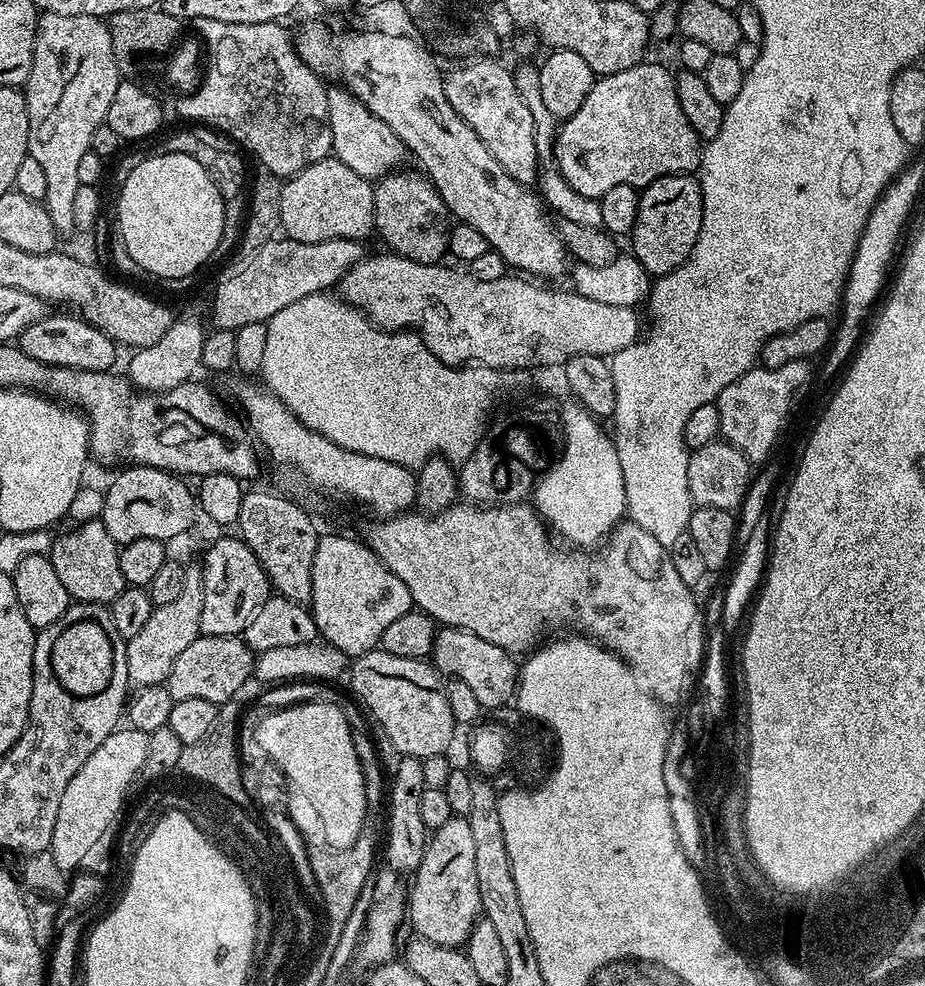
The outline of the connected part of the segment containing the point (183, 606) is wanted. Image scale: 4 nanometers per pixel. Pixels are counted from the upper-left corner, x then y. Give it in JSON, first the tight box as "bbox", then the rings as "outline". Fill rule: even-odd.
{"bbox":[126,567,204,689],"outline":[[[185,567],[182,594],[178,594],[175,602],[153,607],[146,626],[142,626],[142,630],[138,630],[134,638],[127,640],[126,666],[133,689],[145,688],[148,684],[164,684],[174,666],[174,658],[178,658],[178,654],[182,654],[182,650],[186,650],[186,646],[190,646],[190,642],[194,642],[196,637],[201,635],[200,615],[203,593],[204,581],[201,569]]]}

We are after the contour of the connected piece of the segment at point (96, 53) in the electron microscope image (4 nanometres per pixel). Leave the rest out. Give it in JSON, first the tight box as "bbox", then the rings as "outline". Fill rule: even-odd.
{"bbox":[22,12,122,234],"outline":[[[45,12],[37,19],[34,62],[22,91],[30,118],[28,155],[34,157],[46,173],[46,194],[42,203],[57,233],[64,234],[76,228],[74,197],[78,195],[80,185],[78,162],[82,154],[91,149],[94,130],[107,121],[110,102],[114,102],[114,90],[118,90],[120,83],[122,70],[116,65],[114,50],[110,46],[110,30],[101,17]]]}

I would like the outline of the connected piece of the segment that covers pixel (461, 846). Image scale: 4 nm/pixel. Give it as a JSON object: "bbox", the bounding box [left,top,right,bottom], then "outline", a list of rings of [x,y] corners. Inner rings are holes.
{"bbox":[406,816,481,948],"outline":[[[453,816],[446,826],[438,826],[427,837],[422,854],[422,862],[416,867],[412,880],[412,893],[406,899],[406,916],[412,920],[412,928],[421,940],[428,940],[438,946],[457,948],[467,941],[472,927],[481,919],[480,895],[478,894],[478,874],[474,871],[474,837],[470,822],[463,816]]]}

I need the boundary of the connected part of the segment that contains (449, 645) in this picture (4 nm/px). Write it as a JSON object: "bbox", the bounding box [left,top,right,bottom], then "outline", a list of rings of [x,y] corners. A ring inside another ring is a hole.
{"bbox":[430,627,518,709],"outline":[[[441,627],[434,638],[430,660],[437,673],[466,682],[474,698],[478,698],[481,709],[500,708],[507,700],[509,703],[515,697],[518,683],[517,657],[502,650],[502,646],[494,646],[494,642],[486,642],[486,638],[478,638],[478,634],[470,634],[461,628]]]}

